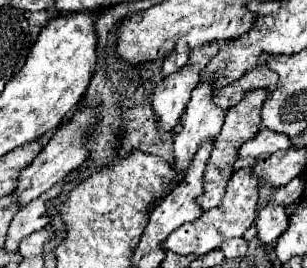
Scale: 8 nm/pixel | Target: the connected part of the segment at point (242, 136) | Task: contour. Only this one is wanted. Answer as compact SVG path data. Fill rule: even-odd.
M251 90L251 92L247 92L247 94L243 96L243 100L241 100L237 106L231 106L231 108L225 112L223 128L221 128L221 132L219 132L215 144L213 144L213 150L211 150L211 156L209 156L207 168L205 168L205 170L209 170L209 182L207 182L207 176L205 176L203 196L199 196L199 200L195 200L201 208L209 210L209 208L215 208L215 206L221 202L221 196L223 196L223 192L225 192L225 184L227 184L227 180L229 180L229 176L231 176L231 172L233 172L231 164L237 160L237 150L239 150L239 146L241 146L245 140L253 138L253 136L259 132L259 128L261 128L261 114L259 114L259 112L261 112L261 104L263 104L265 98L267 98L267 92L265 92L265 90Z

